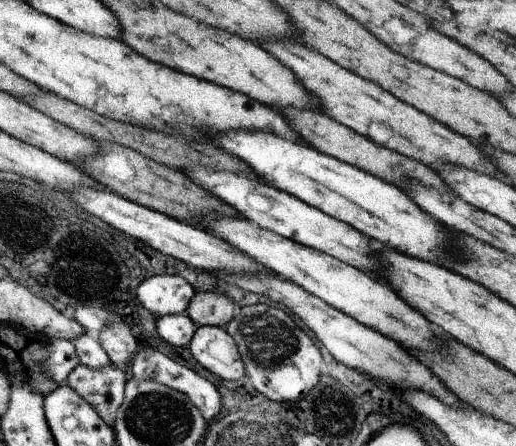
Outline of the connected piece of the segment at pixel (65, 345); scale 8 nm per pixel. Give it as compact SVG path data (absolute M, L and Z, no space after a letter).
M51 339L48 341L50 355L40 364L42 370L53 378L58 385L66 383L66 379L81 365L76 352L76 345L71 340Z

